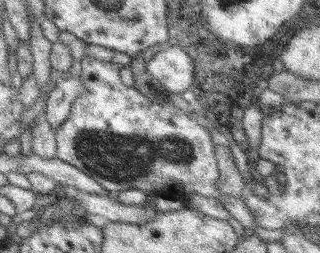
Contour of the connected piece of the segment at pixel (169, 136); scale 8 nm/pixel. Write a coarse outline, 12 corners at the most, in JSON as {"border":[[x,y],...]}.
{"border":[[81,58],[55,157],[108,192],[218,200],[209,132]]}

